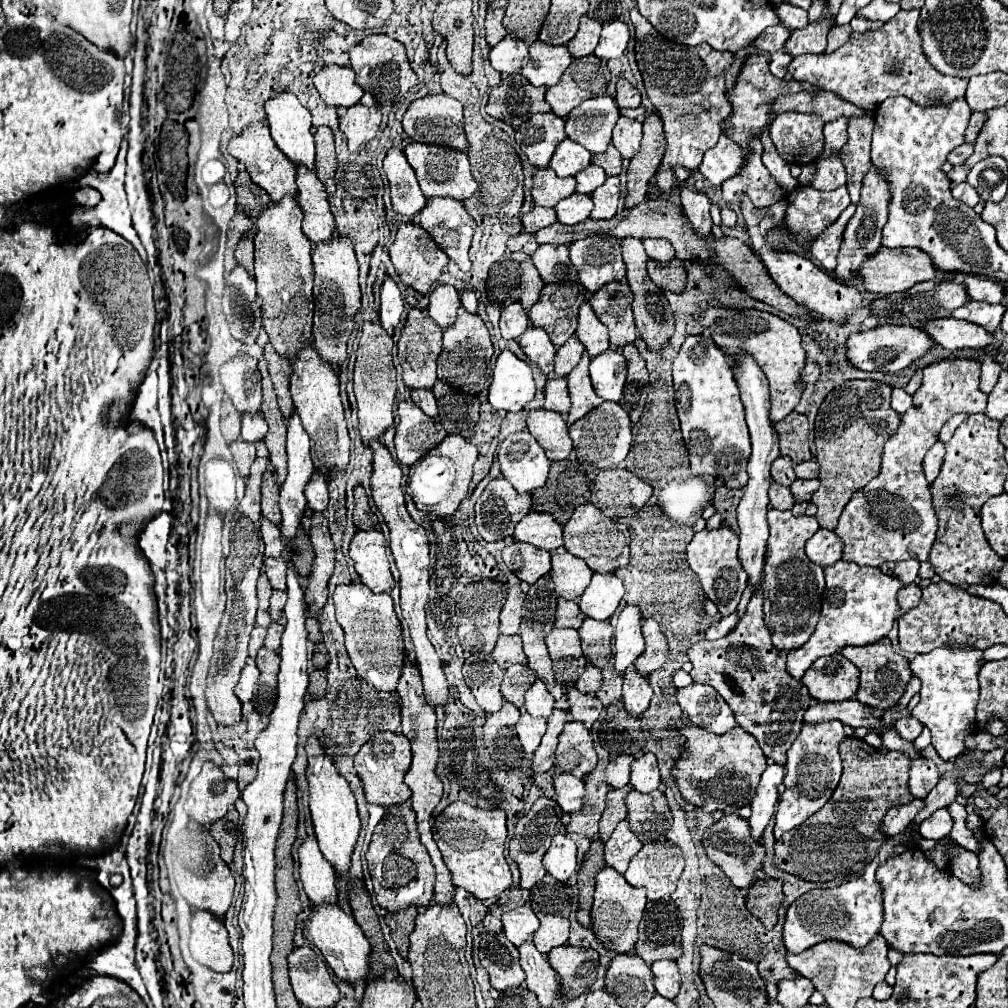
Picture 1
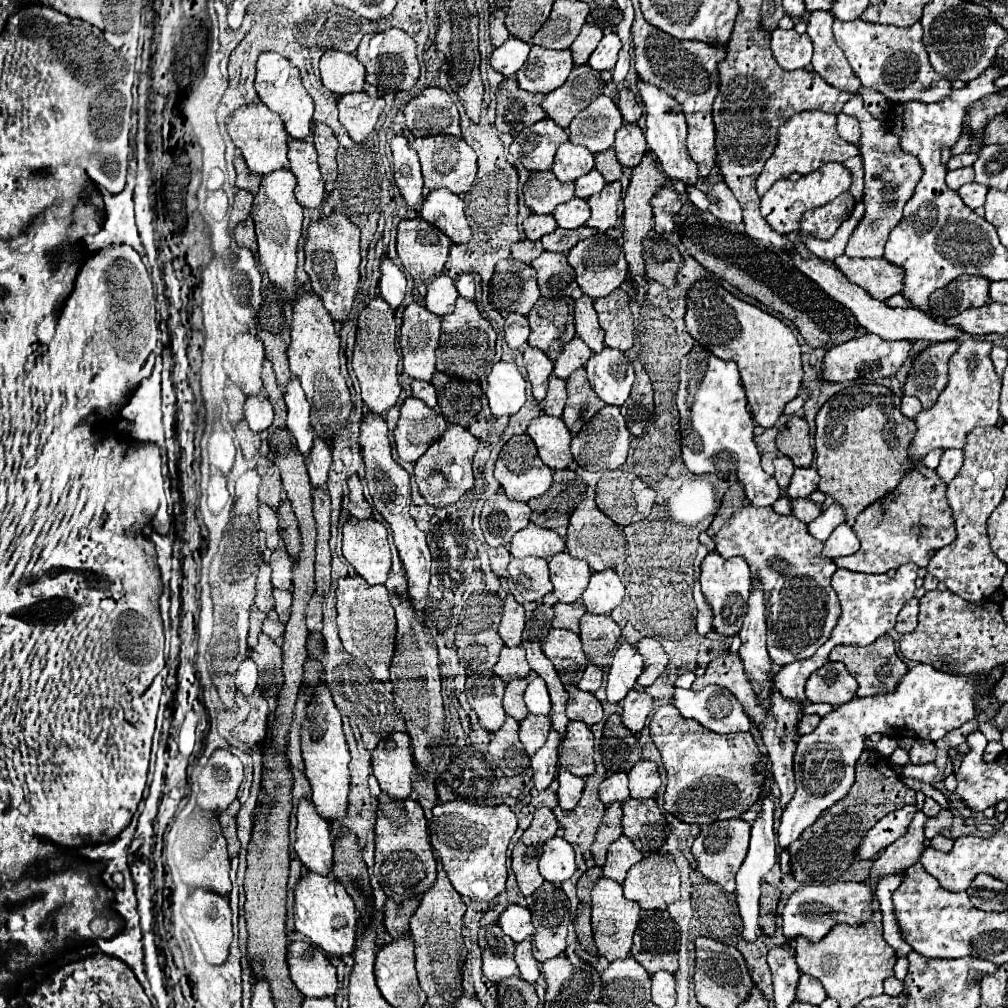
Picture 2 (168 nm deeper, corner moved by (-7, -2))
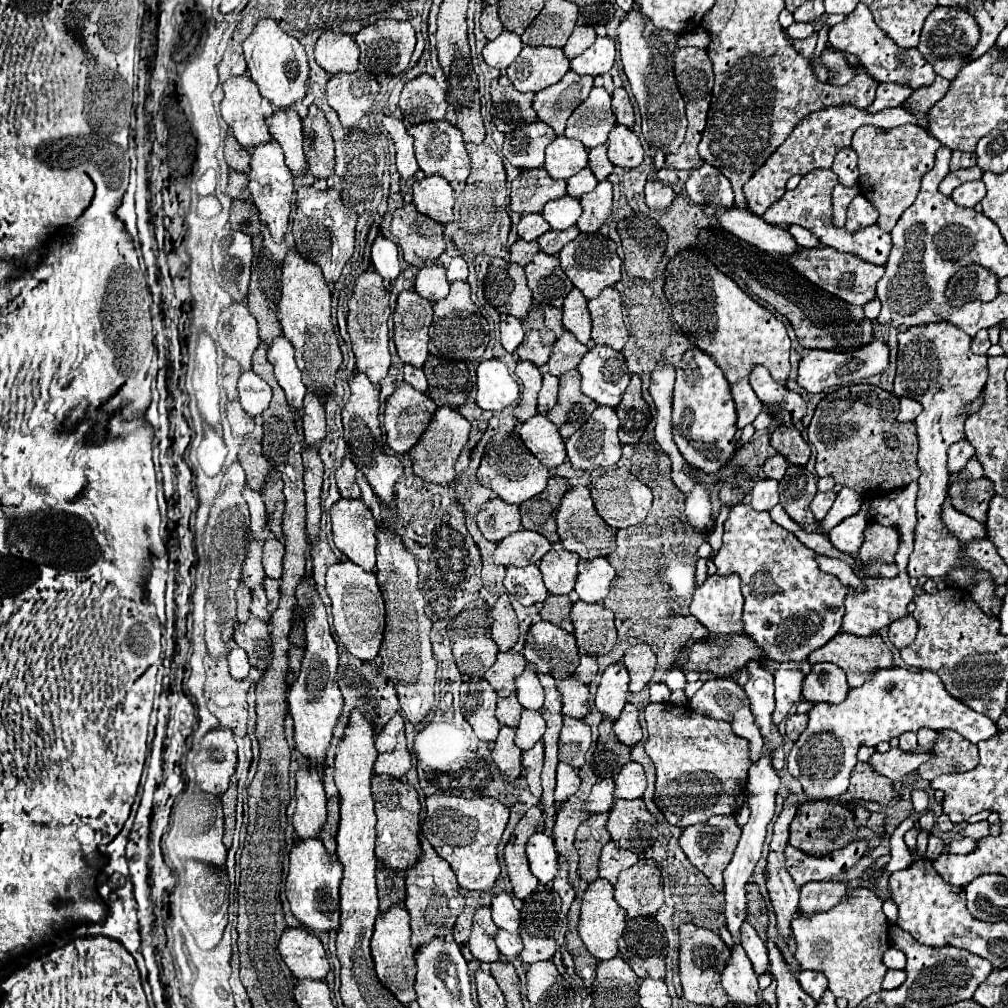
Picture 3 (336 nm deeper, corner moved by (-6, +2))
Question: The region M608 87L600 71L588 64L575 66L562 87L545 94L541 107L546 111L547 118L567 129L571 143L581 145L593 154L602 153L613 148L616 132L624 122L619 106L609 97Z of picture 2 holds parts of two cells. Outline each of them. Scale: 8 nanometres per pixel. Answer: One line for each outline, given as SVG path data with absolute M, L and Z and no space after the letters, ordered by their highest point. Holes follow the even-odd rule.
M583 64L572 68L562 87L545 94L541 107L547 118L567 129L580 111L583 111L608 89L602 73Z
M608 92L600 95L574 117L567 128L571 143L585 147L593 154L613 148L616 132L624 119L609 95Z

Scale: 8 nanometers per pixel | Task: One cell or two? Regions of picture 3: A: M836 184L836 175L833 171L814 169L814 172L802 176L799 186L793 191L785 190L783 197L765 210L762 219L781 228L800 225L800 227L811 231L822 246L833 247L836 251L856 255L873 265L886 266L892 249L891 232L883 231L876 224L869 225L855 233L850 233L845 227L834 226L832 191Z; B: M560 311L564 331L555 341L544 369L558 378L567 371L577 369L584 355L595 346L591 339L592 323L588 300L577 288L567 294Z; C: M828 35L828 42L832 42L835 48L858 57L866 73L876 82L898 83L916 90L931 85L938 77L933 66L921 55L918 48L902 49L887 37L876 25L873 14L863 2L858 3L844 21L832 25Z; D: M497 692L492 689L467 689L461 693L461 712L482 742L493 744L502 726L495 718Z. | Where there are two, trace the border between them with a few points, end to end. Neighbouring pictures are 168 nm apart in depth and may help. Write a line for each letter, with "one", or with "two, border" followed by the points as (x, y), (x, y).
A: one
B: two, border (564, 330), (568, 330), (590, 349)
C: one
D: one

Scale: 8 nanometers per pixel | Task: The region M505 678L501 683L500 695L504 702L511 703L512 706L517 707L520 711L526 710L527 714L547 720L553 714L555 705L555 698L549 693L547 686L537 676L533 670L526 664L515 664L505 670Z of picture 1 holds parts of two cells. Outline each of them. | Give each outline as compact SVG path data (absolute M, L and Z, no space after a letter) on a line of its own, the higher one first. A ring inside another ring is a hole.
M515 664L505 670L500 695L504 702L511 703L520 711L524 710L524 695L537 676L526 664Z
M537 679L524 695L524 710L527 714L547 720L553 714L555 698L549 693L547 686L541 679Z

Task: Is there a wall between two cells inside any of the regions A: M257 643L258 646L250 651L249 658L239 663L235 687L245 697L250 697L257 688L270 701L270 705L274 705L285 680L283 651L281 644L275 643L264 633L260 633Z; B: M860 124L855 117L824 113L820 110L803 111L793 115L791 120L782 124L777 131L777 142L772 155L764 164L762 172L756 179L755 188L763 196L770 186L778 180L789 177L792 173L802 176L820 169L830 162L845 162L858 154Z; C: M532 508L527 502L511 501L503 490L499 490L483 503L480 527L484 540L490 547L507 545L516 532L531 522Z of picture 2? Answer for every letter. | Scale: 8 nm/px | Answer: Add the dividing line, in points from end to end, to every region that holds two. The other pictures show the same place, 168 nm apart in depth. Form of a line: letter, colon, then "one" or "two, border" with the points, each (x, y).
A: two, border (248, 658), (251, 658), (257, 667), (257, 687)
B: two, border (837, 116), (836, 132), (849, 143), (856, 146)
C: one

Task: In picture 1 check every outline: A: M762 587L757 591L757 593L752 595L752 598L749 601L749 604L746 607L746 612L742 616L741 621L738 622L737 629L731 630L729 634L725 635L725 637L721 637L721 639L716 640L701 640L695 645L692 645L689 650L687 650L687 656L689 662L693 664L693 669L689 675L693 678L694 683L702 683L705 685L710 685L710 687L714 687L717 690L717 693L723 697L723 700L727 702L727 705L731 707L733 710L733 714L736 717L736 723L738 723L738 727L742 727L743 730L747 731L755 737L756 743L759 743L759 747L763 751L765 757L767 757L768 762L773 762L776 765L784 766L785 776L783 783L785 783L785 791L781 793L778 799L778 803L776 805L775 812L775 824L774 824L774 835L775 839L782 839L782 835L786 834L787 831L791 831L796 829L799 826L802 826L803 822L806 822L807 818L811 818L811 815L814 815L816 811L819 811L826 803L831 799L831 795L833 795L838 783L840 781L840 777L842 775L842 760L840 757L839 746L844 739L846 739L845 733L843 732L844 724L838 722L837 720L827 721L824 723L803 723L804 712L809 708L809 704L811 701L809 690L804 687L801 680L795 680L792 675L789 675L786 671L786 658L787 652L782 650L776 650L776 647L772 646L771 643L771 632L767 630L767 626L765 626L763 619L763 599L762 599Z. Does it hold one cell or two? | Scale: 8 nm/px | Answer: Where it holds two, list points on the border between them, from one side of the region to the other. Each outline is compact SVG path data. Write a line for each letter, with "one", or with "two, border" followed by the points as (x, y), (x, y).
A: two, border (804, 724), (786, 750), (784, 765)

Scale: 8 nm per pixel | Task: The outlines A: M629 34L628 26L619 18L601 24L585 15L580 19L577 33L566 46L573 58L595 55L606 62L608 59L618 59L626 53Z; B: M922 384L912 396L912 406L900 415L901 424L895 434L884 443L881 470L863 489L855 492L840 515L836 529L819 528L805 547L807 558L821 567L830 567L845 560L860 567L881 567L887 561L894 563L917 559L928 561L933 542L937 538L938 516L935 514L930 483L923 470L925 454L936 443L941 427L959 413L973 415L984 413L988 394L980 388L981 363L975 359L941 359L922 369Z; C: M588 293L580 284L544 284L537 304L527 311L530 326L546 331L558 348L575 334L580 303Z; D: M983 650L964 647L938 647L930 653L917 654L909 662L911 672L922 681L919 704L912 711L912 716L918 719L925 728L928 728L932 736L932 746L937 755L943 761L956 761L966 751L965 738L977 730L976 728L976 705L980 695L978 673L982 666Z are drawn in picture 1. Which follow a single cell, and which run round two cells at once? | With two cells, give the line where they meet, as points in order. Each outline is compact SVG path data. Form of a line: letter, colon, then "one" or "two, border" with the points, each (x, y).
A: two, border (602, 24), (598, 42), (592, 54)
B: two, border (834, 530), (834, 533), (843, 543), (842, 559)
C: one
D: one

